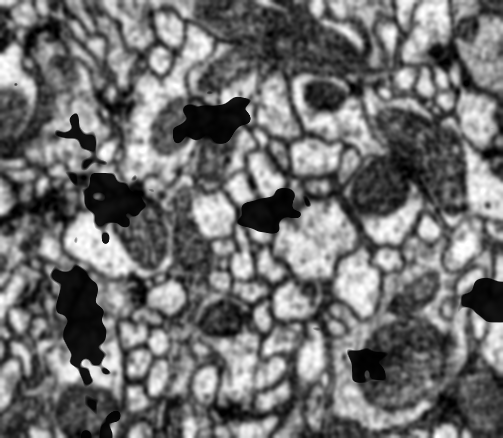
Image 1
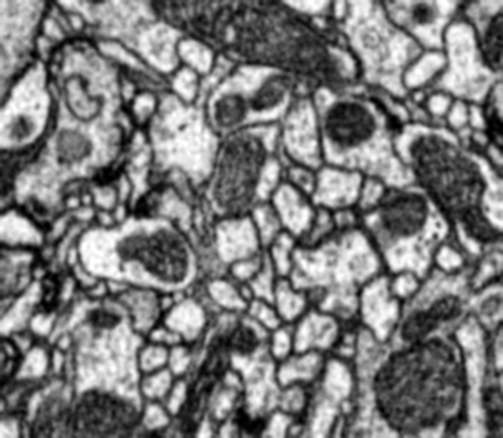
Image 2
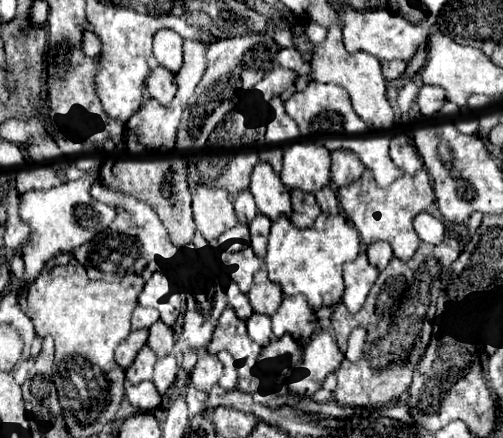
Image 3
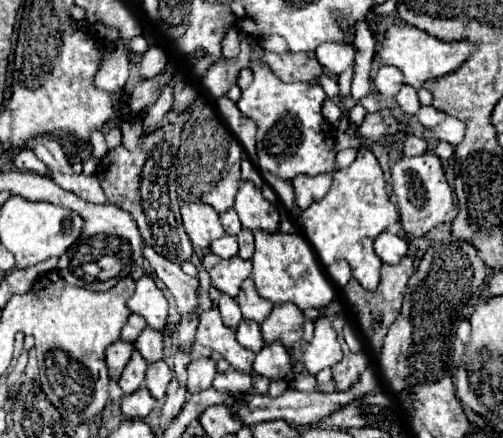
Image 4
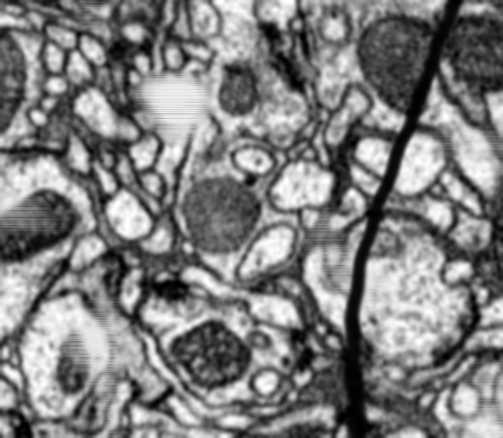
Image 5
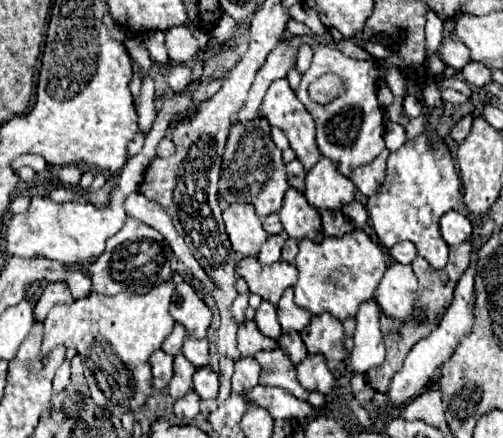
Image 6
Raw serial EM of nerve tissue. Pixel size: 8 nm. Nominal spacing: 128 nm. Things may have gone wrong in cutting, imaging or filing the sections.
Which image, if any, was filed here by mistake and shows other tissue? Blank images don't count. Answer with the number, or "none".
5

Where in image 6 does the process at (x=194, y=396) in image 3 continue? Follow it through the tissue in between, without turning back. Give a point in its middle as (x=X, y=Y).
(x=186, y=185)

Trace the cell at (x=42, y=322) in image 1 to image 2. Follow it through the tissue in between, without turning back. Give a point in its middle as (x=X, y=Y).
(x=107, y=401)

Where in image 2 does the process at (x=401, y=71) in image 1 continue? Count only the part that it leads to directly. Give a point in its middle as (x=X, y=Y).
(x=438, y=104)

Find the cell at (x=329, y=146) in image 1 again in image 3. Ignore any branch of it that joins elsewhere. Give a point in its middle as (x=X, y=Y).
(x=306, y=167)

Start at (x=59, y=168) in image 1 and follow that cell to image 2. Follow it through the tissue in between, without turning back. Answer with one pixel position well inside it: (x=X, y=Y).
(x=105, y=195)

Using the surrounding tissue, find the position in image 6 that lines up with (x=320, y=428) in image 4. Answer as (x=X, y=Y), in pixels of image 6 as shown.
(x=362, y=430)

